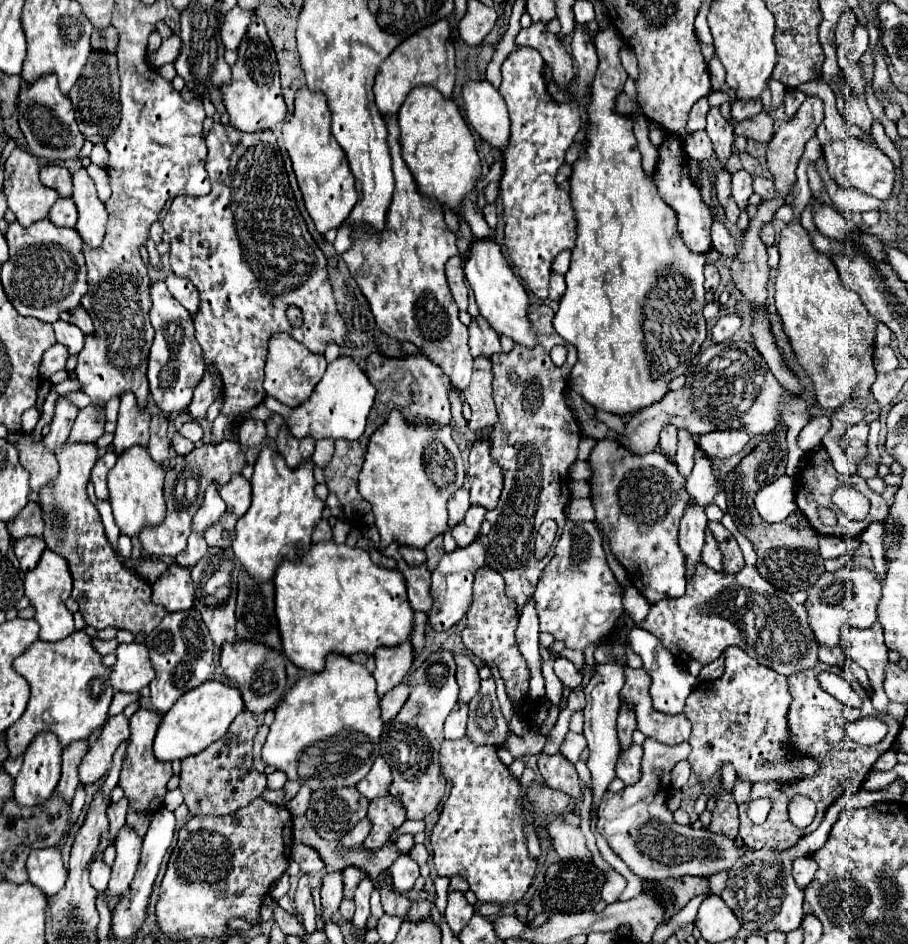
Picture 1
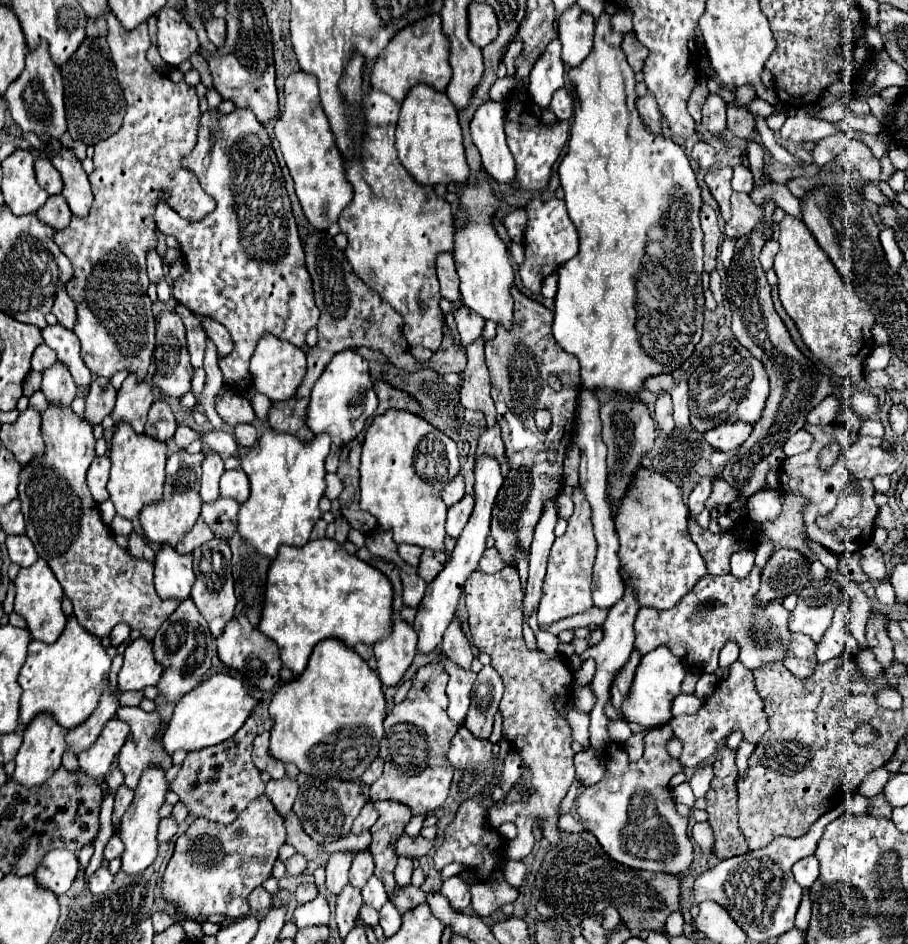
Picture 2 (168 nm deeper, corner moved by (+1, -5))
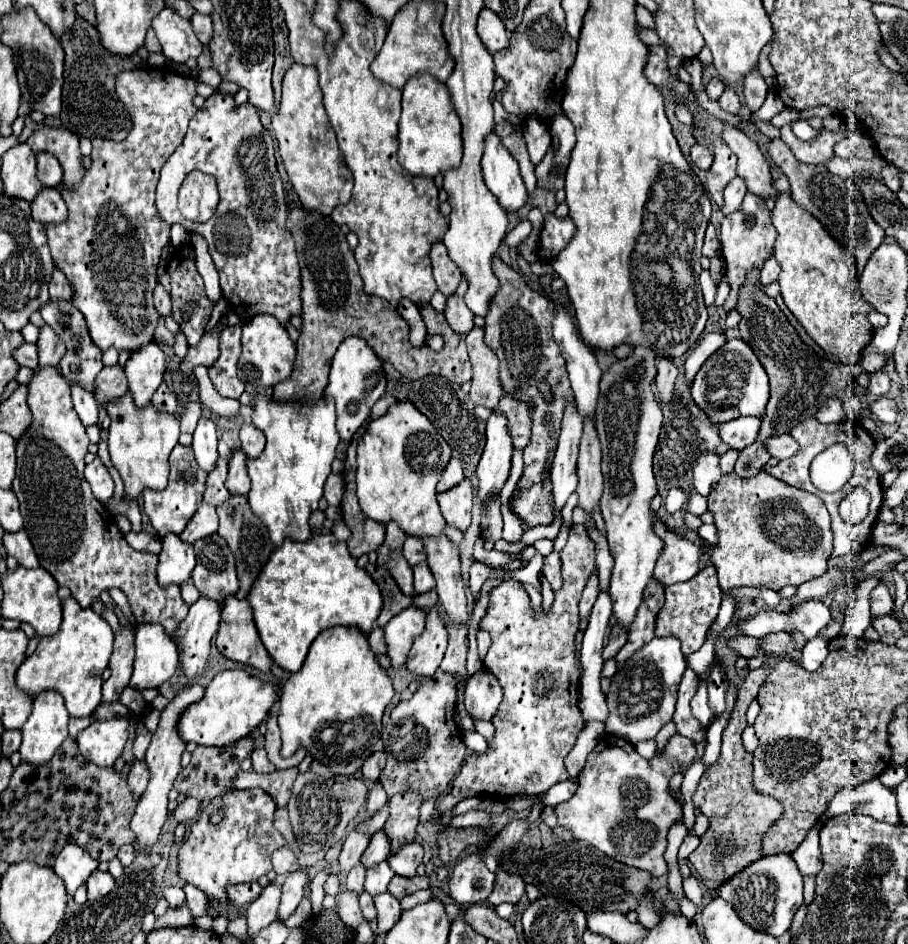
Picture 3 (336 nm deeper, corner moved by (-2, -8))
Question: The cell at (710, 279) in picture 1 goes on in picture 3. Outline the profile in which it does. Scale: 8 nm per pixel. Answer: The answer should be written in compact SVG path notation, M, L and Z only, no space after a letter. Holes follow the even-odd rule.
M709 223L707 227L707 233L705 233L705 245L703 245L703 255L705 257L717 257L721 251L721 245L719 245L719 237L717 237L717 231L715 231L715 225Z

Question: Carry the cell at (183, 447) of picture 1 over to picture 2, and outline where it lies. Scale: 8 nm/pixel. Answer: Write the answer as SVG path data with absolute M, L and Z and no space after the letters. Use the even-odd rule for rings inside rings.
M178 426L176 434L174 434L174 440L176 440L178 448L186 448L190 442L194 442L194 440L198 440L198 438L200 438L200 434L194 432L194 430L188 428L188 426Z

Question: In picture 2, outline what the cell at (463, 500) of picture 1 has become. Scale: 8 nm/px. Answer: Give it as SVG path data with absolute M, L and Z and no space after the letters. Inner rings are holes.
M456 474L456 478L452 478L452 482L448 482L442 490L442 500L446 506L456 504L460 498L464 496L464 478L462 474Z

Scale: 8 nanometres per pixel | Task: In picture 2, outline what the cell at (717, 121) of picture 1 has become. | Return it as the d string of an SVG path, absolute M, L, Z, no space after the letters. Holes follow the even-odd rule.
M708 94L702 108L702 126L714 134L720 134L726 128L726 102L718 94Z

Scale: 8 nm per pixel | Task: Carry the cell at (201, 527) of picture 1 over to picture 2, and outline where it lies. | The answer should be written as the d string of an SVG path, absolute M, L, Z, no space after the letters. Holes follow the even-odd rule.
M204 452L204 462L202 462L202 488L200 488L200 496L204 502L212 502L216 500L218 494L218 480L224 472L224 464L220 454L216 452Z

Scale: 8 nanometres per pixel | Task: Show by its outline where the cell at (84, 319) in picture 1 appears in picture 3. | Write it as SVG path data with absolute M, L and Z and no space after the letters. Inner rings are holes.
M57 269L53 271L53 279L49 283L49 295L51 301L69 301L71 299L71 285L67 281L67 277L63 277L63 273L59 273Z

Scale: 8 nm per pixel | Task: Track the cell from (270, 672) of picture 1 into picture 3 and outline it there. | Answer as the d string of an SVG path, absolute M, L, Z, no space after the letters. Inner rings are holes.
M235 597L225 601L217 633L217 649L231 661L253 665L263 673L271 673L273 659L259 639L247 601L239 601Z

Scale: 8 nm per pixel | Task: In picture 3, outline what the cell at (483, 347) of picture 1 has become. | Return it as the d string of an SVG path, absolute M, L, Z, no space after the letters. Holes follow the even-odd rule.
M451 295L451 297L447 299L445 317L447 317L451 329L453 329L455 333L459 333L459 335L467 335L467 333L475 327L475 323L473 323L475 315L471 313L471 309L467 309L465 301L463 301L461 297L457 297L457 295Z

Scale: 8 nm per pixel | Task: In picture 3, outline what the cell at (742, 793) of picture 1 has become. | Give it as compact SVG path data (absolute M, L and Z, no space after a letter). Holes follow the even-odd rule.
M747 727L747 729L743 731L743 747L745 747L749 753L753 753L753 751L757 749L757 745L759 745L759 741L757 741L757 735L755 735L753 727Z

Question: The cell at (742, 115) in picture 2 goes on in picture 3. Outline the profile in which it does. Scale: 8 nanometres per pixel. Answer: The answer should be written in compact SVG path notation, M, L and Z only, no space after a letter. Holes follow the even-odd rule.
M731 87L725 89L725 93L723 93L721 99L719 99L719 105L721 105L721 109L725 109L725 111L729 111L729 113L733 113L733 115L737 115L737 113L739 113L739 107L741 107L739 97L737 97L737 93L735 93Z

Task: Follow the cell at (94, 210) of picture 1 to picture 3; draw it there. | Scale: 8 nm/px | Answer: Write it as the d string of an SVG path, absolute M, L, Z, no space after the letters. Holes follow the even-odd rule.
M39 127L33 131L33 135L27 139L27 145L33 149L33 153L51 153L57 157L57 161L63 167L63 183L67 189L75 189L83 175L83 155L79 151L79 137L73 135L67 129L57 127Z

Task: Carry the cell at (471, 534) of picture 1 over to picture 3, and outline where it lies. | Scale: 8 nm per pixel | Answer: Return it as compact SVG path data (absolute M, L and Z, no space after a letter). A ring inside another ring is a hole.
M463 481L447 493L439 493L439 507L447 523L459 531L467 531L471 525L471 507L473 507L473 485Z

